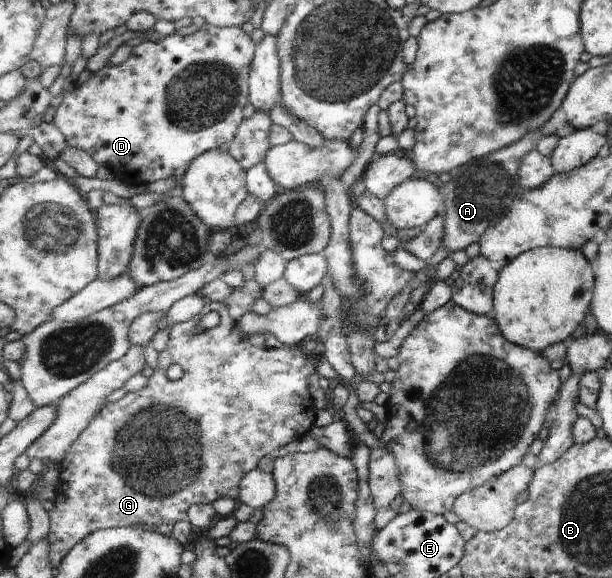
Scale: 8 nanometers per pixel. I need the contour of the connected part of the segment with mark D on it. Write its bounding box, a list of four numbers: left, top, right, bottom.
[52,24,257,185]

